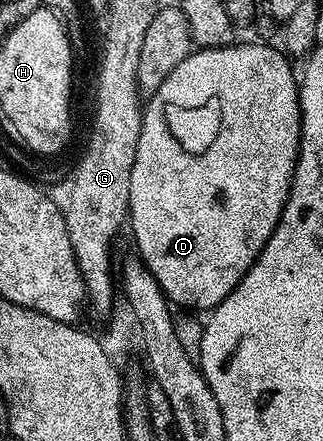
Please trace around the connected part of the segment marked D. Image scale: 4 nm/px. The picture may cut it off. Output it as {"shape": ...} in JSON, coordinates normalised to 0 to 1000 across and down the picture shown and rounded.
{"shape":[[[728,98],[721,102],[697,102],[693,107],[669,107],[666,111],[604,109],[551,150],[545,150],[542,159],[508,179],[508,188],[495,193],[492,202],[480,206],[480,211],[461,213],[458,227],[446,238],[440,286],[433,288],[433,315],[421,333],[418,374],[409,379],[406,388],[402,463],[396,467],[396,481],[402,481],[402,519],[415,526],[415,556],[427,562],[418,565],[424,580],[437,583],[446,599],[458,605],[458,615],[471,615],[483,642],[495,642],[502,667],[514,671],[517,683],[536,687],[542,694],[567,692],[567,696],[576,698],[567,703],[576,705],[613,705],[601,701],[647,705],[666,701],[672,692],[734,651],[749,626],[774,612],[780,596],[799,585],[805,569],[830,551],[836,535],[848,531],[848,517],[861,512],[861,499],[879,478],[885,454],[898,449],[898,420],[910,410],[910,381],[923,367],[923,329],[935,322],[935,245],[923,231],[929,184],[916,172],[916,156],[910,166],[907,152],[898,150],[898,145],[904,145],[901,132],[889,127],[870,109],[861,109],[864,113],[845,111],[848,102],[836,98],[783,100],[786,102],[746,102],[746,98]]]}

